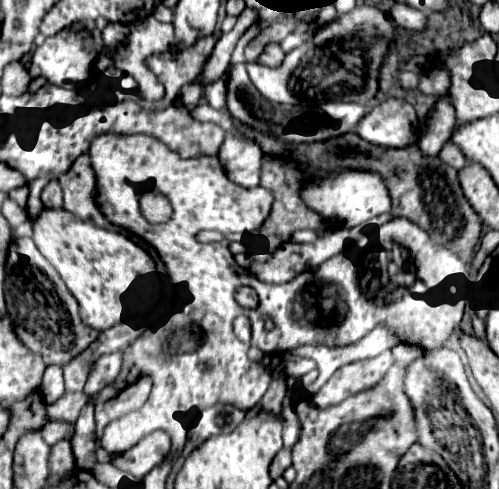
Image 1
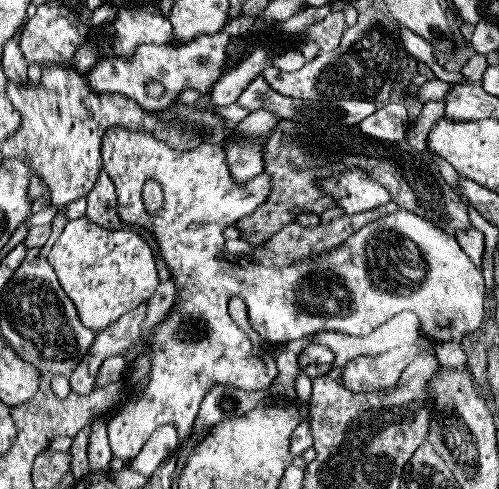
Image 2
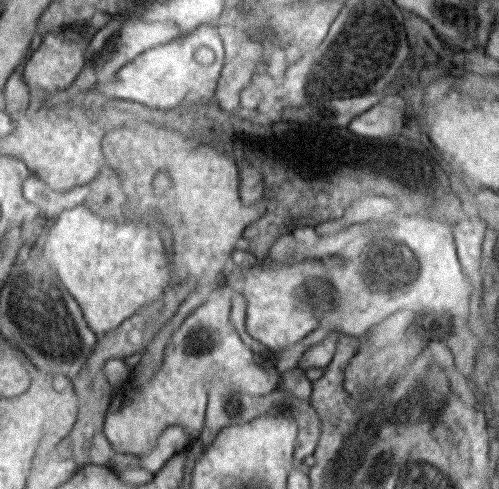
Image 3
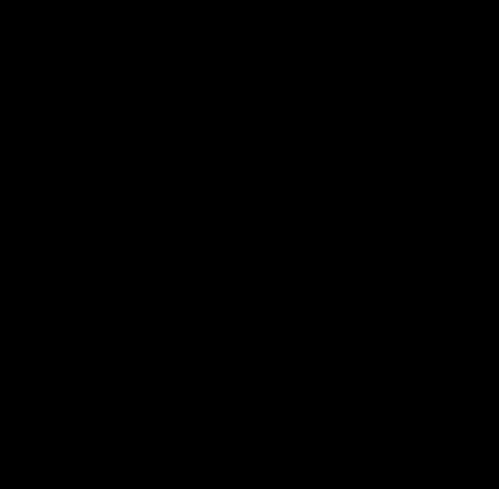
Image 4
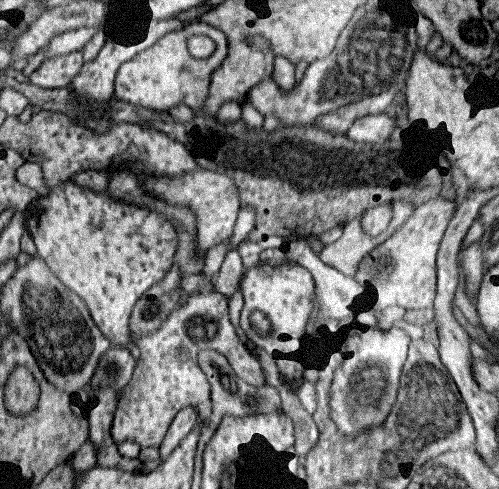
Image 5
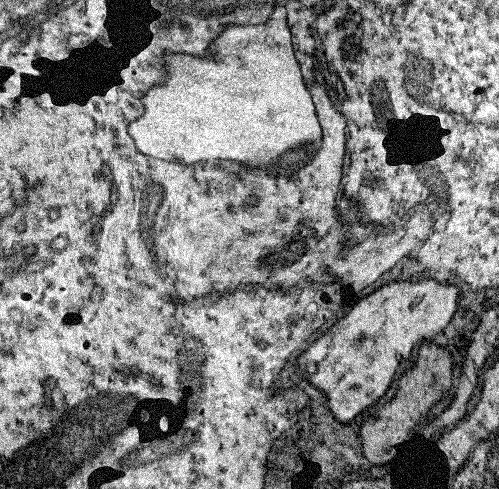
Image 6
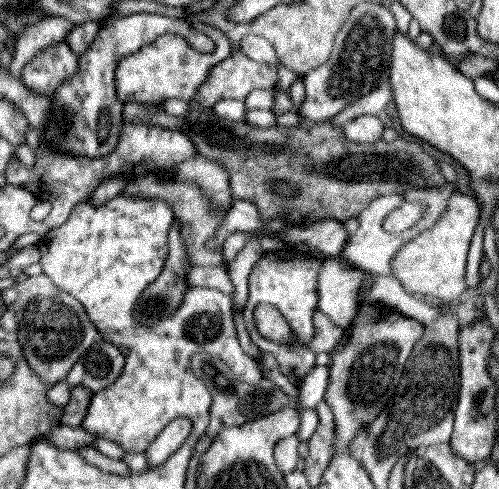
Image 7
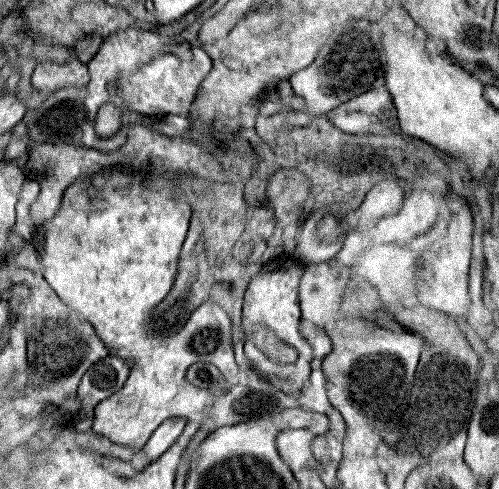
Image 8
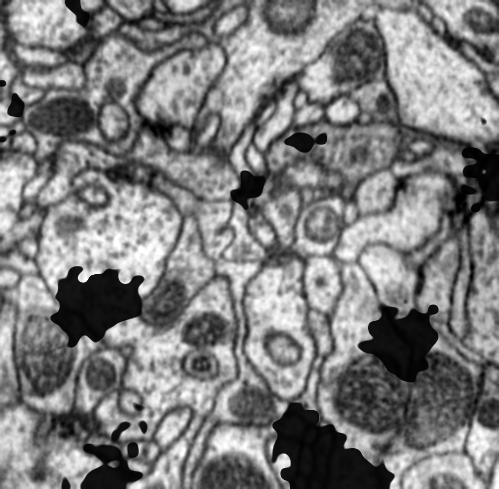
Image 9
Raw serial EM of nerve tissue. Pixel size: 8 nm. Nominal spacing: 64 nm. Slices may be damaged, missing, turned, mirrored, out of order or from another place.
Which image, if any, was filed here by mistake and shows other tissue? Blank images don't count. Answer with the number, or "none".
6

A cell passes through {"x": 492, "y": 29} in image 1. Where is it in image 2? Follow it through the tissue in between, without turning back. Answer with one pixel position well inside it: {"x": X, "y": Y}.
{"x": 487, "y": 39}

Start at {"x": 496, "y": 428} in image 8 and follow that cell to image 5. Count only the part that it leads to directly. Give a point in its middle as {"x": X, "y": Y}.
{"x": 496, "y": 153}

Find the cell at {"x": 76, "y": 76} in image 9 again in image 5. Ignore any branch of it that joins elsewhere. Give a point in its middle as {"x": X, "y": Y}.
{"x": 57, "y": 73}

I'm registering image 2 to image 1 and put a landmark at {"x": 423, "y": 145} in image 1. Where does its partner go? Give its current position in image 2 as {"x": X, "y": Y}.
{"x": 411, "y": 145}

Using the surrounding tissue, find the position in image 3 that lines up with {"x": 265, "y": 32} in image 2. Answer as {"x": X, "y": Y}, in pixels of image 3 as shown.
{"x": 256, "y": 26}

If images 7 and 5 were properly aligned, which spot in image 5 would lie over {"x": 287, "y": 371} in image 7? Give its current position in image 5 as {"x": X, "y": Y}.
{"x": 284, "y": 379}

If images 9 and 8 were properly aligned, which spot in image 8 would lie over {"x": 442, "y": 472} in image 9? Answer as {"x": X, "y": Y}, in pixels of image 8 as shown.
{"x": 442, "y": 481}

